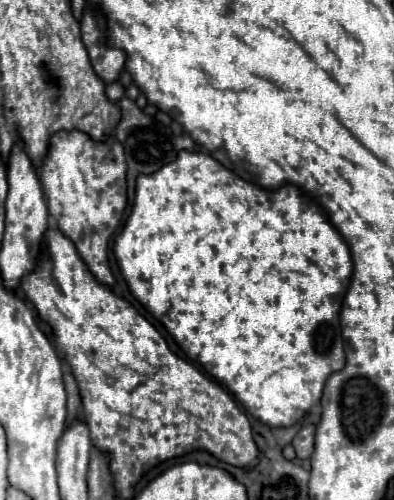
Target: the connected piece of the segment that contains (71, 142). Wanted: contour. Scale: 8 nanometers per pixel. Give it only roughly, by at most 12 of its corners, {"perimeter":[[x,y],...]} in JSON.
{"perimeter":[[60,131],[40,181],[58,229],[114,287],[108,241],[126,207],[114,137]]}

